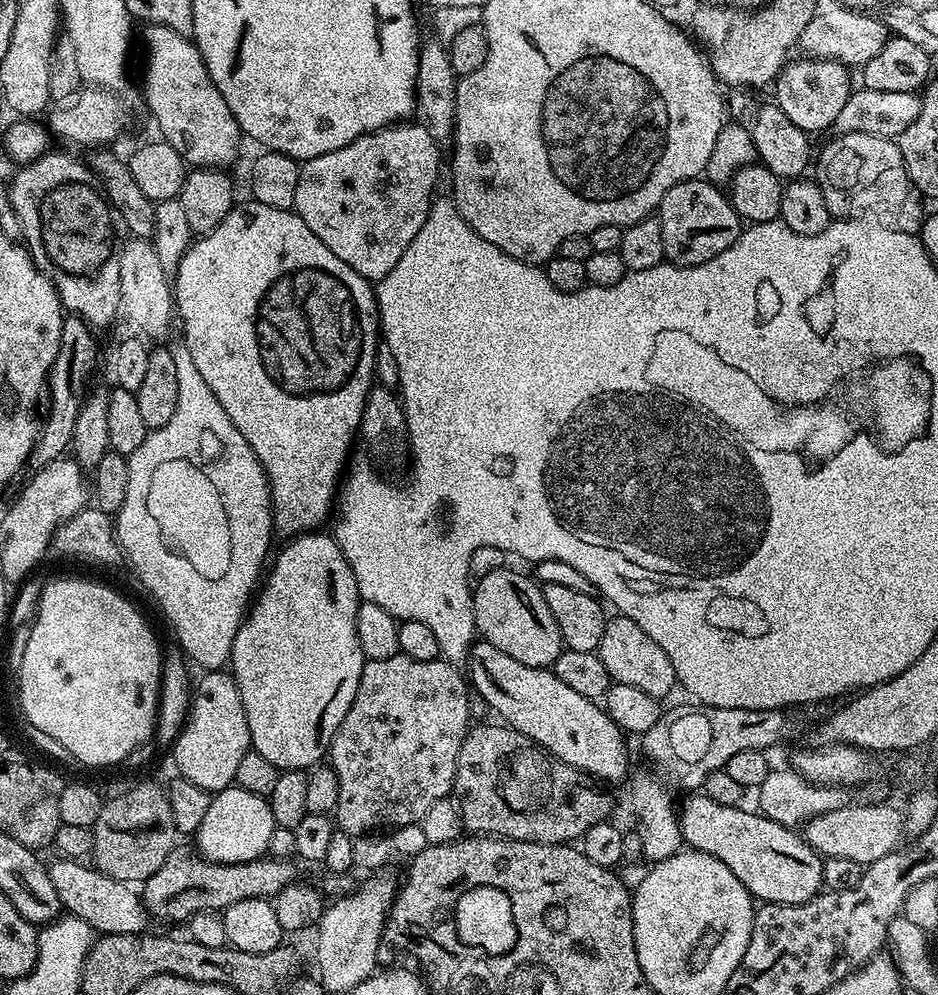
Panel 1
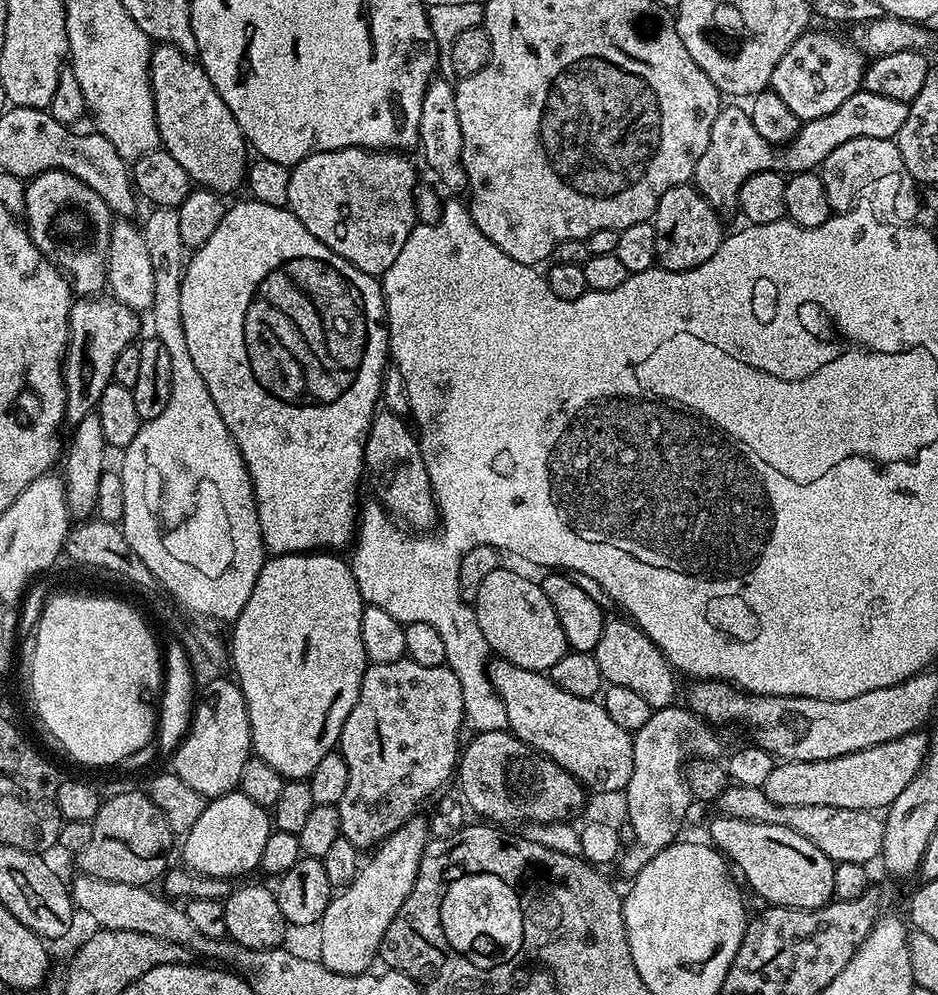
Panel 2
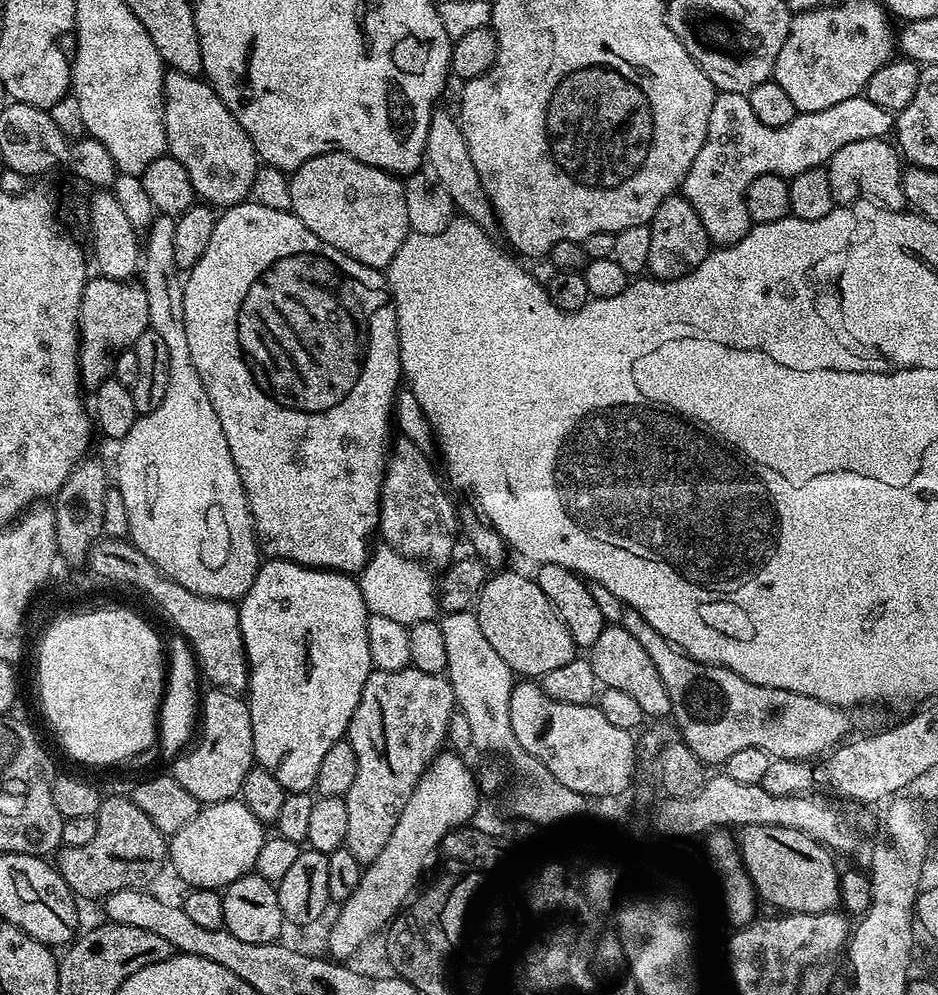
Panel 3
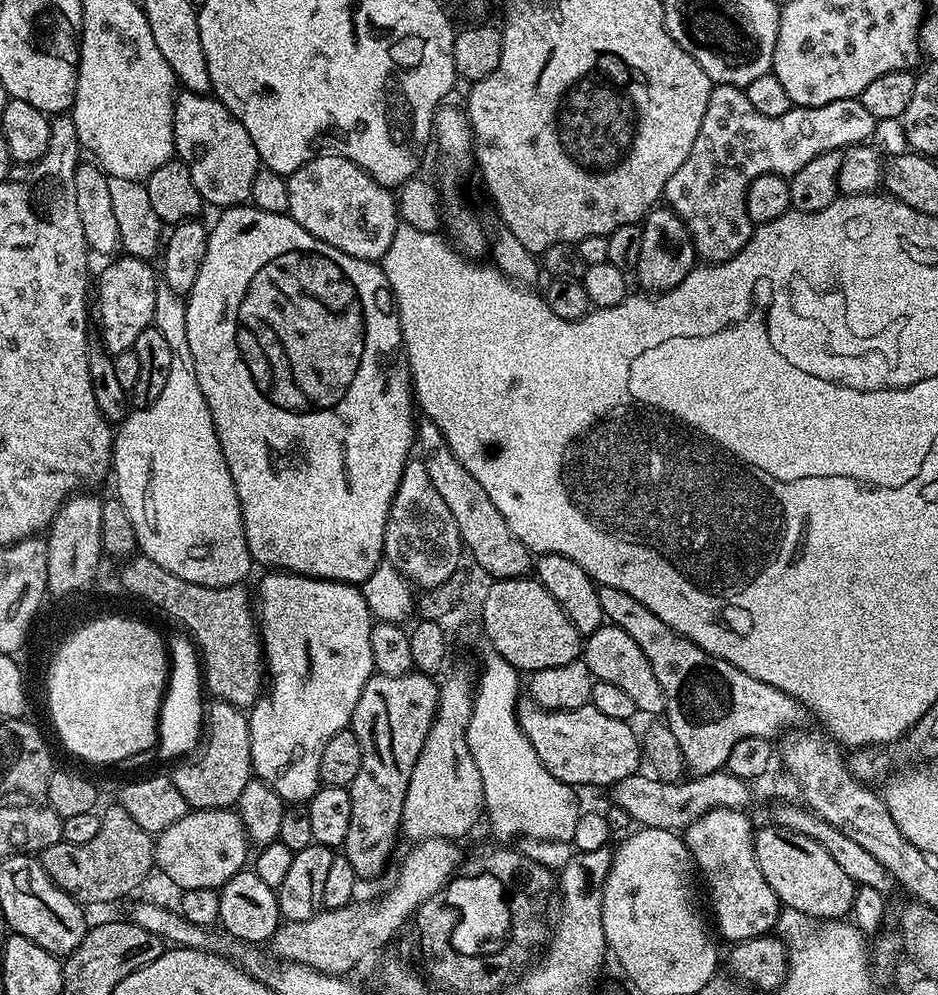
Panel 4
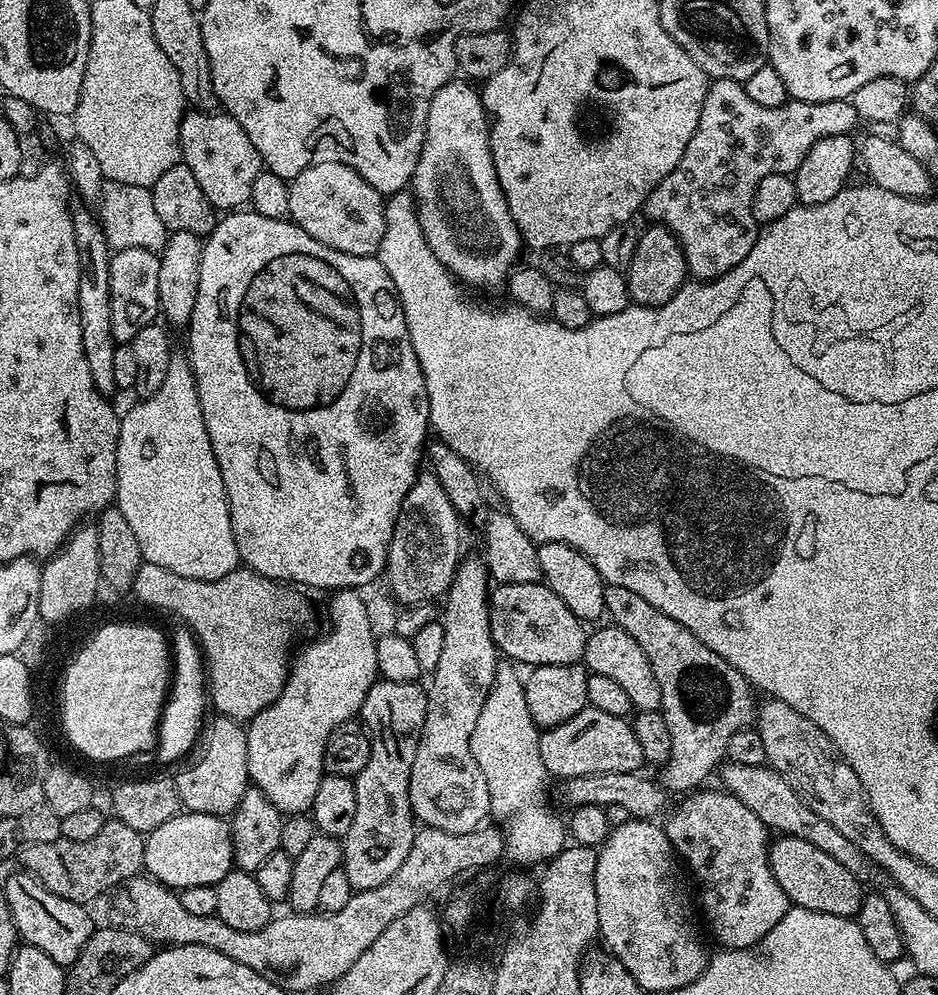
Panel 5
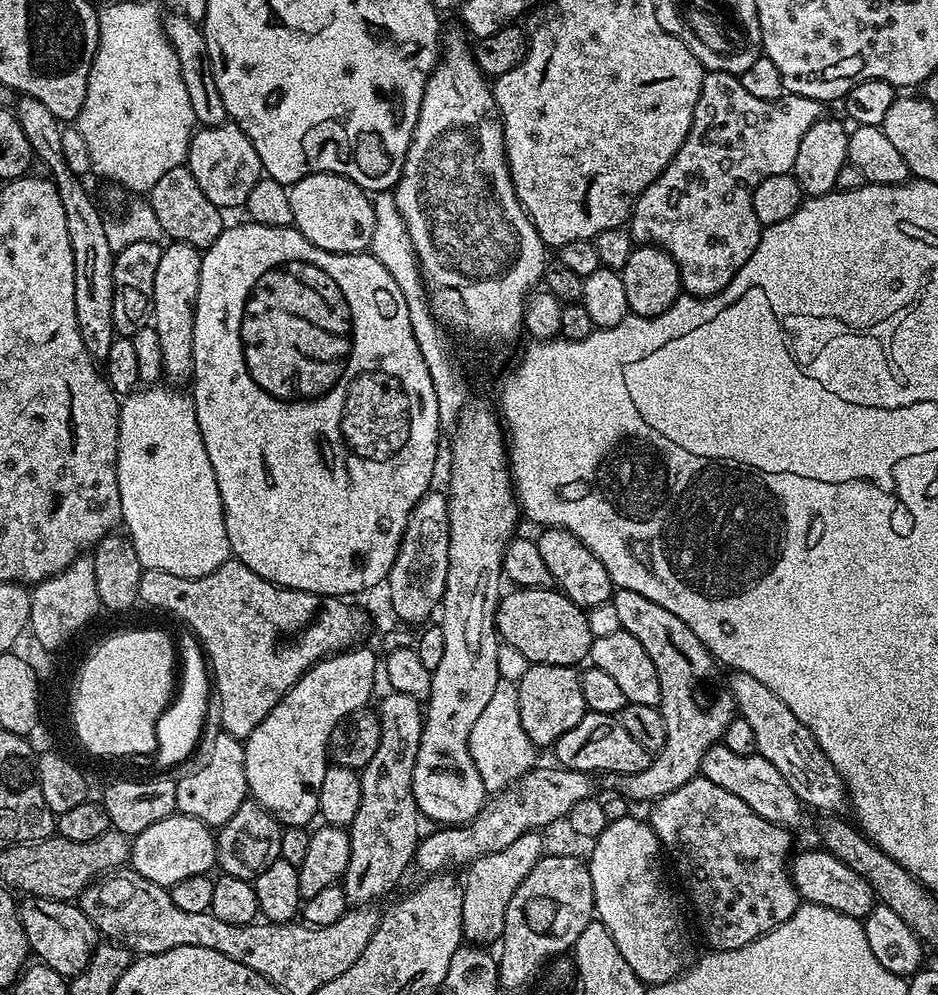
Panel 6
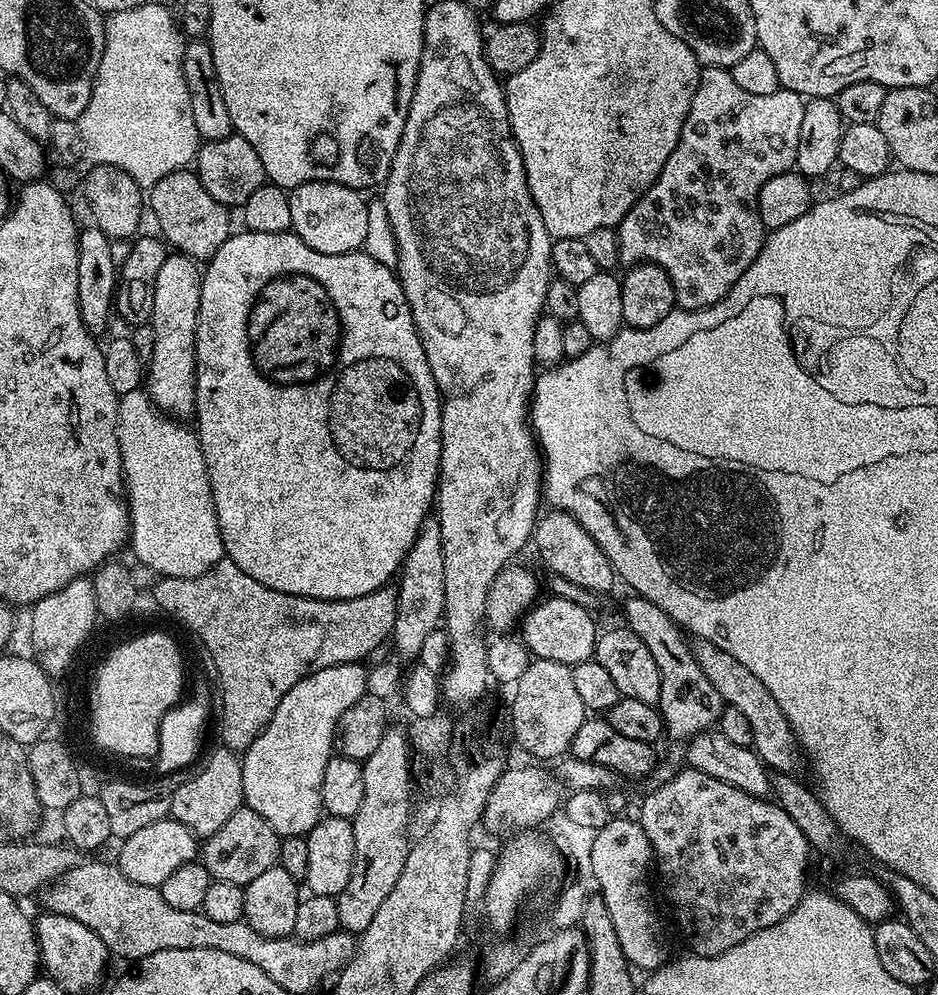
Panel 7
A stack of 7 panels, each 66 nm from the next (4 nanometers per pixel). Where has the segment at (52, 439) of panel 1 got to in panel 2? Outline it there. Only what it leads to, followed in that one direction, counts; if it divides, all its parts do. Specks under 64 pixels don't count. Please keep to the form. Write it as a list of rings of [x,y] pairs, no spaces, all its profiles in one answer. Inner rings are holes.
[[[108,294],[73,299],[72,309],[68,312],[68,348],[64,351],[64,418],[69,425],[74,426],[82,422],[82,418],[95,413],[102,390],[113,383],[114,362],[118,354],[137,339],[140,320],[141,317],[130,306],[113,300]]]

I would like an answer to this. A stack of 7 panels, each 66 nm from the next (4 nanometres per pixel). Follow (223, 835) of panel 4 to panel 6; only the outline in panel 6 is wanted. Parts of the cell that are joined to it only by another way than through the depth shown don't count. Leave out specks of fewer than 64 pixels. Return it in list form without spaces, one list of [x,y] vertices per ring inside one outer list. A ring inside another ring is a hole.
[[[173,814],[146,826],[130,840],[131,871],[150,878],[158,886],[171,889],[172,885],[182,882],[182,878],[207,876],[217,867],[216,832],[207,824],[198,822],[198,818]]]

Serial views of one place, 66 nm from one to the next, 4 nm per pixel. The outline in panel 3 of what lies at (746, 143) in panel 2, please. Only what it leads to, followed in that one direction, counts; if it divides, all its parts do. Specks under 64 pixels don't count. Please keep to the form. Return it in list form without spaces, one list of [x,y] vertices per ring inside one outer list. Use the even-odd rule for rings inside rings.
[[[720,92],[714,102],[714,110],[710,110],[710,122],[706,126],[706,142],[702,142],[702,150],[698,150],[698,158],[690,162],[690,170],[682,185],[682,195],[700,215],[702,226],[706,226],[706,234],[713,245],[737,244],[753,225],[746,210],[746,190],[750,182],[754,182],[754,178],[766,174],[791,178],[811,168],[825,167],[829,158],[838,150],[842,150],[842,146],[850,146],[850,142],[883,140],[893,128],[893,113],[878,106],[878,102],[870,102],[863,94],[846,98],[846,102],[838,102],[838,106],[826,106],[826,110],[797,112],[795,118],[786,122],[786,126],[766,126],[766,122],[761,122],[754,114],[754,110],[750,110],[750,102],[745,93]]]

